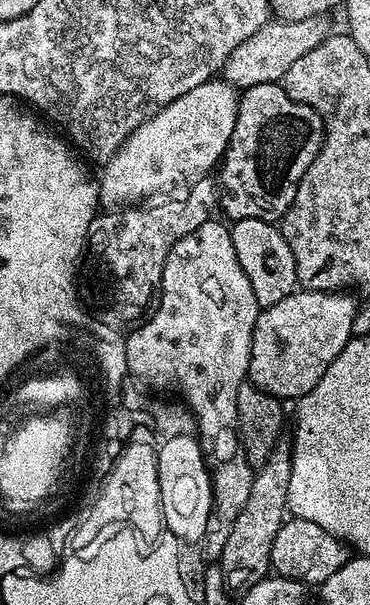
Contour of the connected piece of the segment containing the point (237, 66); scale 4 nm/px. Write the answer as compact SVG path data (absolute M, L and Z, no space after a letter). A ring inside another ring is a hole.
M324 17L306 21L276 19L262 25L262 29L258 29L258 33L254 33L254 37L246 37L246 41L242 41L242 45L238 45L234 49L234 53L230 53L222 70L224 82L231 83L237 89L263 83L280 83L286 69L290 69L290 65L294 65L294 61L298 61L298 57L310 53L310 49L314 49L314 45L318 45L328 36L330 33L328 21Z

